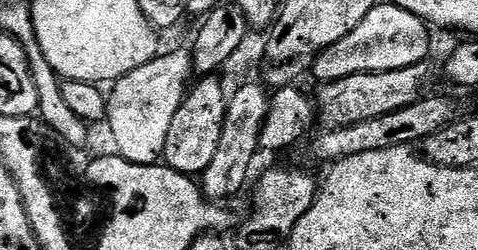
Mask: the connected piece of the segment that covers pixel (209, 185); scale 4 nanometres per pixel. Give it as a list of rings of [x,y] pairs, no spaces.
[[[255,83],[244,85],[235,89],[229,97],[226,120],[223,122],[217,155],[213,157],[213,162],[200,176],[204,196],[209,200],[232,200],[232,197],[243,188],[244,181],[250,174],[252,162],[260,150],[258,88]]]

